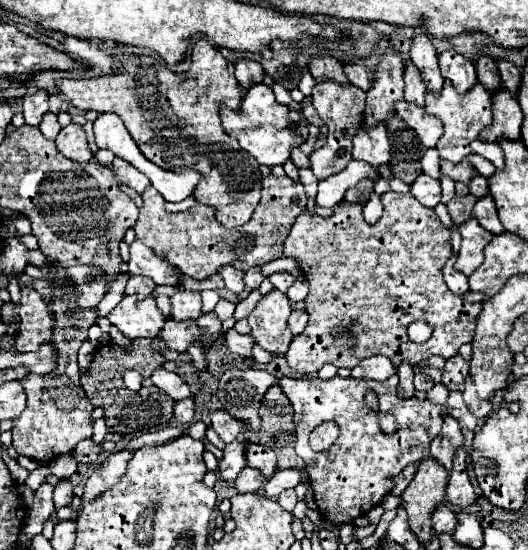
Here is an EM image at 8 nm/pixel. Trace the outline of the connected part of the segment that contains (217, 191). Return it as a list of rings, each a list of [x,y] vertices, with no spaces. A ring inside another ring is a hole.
[[[199,39],[191,51],[189,69],[185,73],[175,73],[165,63],[159,63],[153,57],[125,55],[125,61],[139,63],[139,65],[133,69],[127,69],[127,65],[123,65],[119,71],[101,75],[101,77],[57,79],[55,83],[57,83],[59,91],[63,93],[63,97],[81,111],[93,109],[97,113],[105,113],[105,111],[117,113],[123,119],[127,131],[135,139],[141,153],[155,165],[169,169],[169,171],[177,171],[177,173],[183,173],[187,169],[195,169],[195,171],[203,173],[203,179],[195,187],[193,195],[201,203],[215,207],[217,219],[223,223],[223,227],[233,229],[233,227],[247,223],[261,197],[261,173],[259,173],[259,163],[245,149],[237,147],[237,143],[229,143],[227,141],[229,137],[221,127],[219,105],[225,103],[231,109],[239,107],[239,101],[243,97],[243,87],[237,83],[235,75],[229,71],[227,61],[219,53],[219,49],[215,45],[211,45],[207,39]]]

